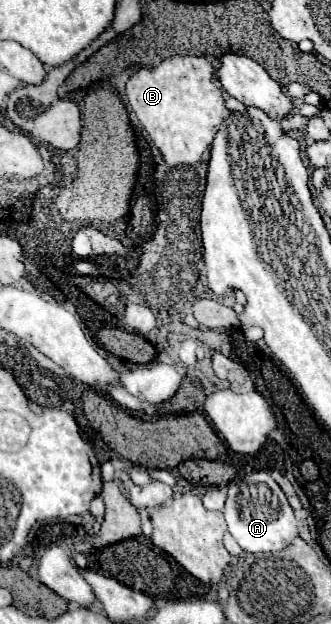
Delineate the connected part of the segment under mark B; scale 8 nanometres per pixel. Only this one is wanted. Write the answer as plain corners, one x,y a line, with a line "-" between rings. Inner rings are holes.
174,55
158,67
140,67
126,81
128,103
142,129
158,147
168,165
192,165
202,159
214,133
230,111
224,105
222,89
214,79
214,67
200,57

